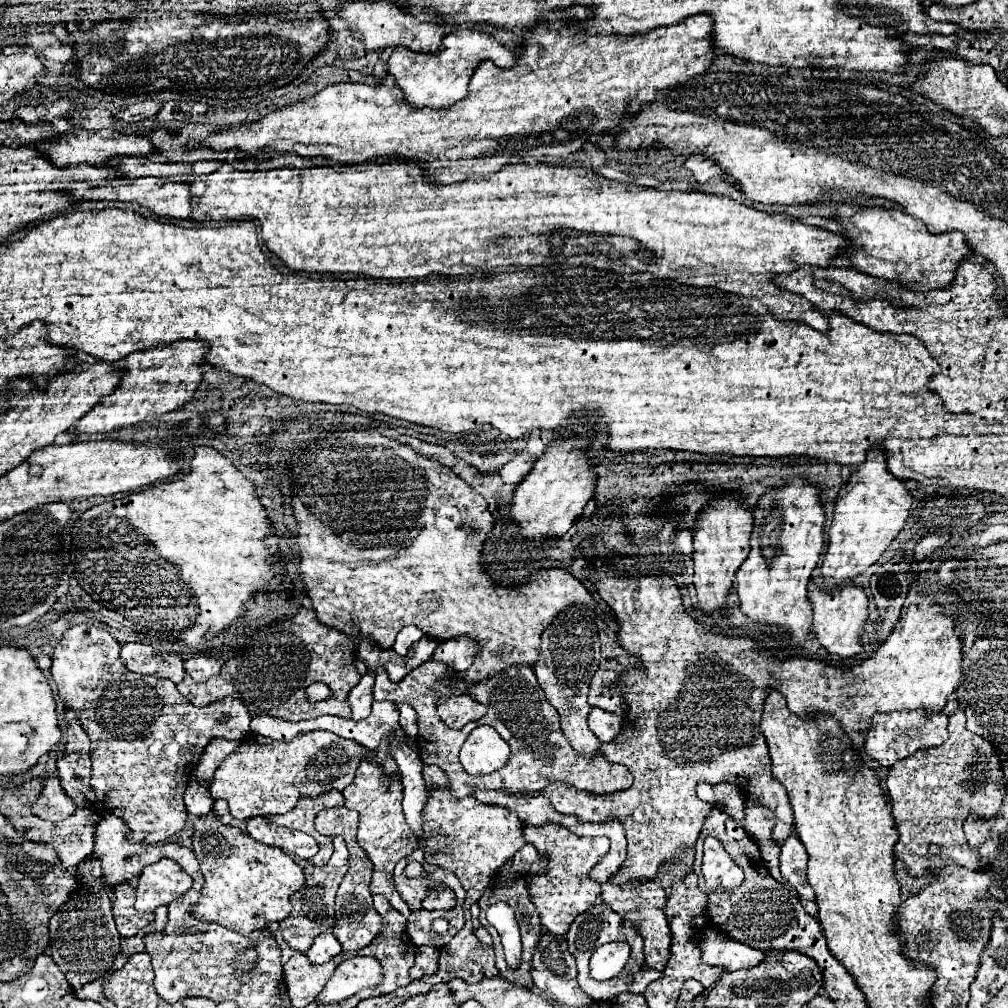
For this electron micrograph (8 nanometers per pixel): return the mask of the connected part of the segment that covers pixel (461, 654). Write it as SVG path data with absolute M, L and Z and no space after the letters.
M458 637L458 639L450 639L446 643L440 643L436 647L432 659L448 665L450 669L466 671L474 661L476 651L478 649L474 647L474 643L468 637Z

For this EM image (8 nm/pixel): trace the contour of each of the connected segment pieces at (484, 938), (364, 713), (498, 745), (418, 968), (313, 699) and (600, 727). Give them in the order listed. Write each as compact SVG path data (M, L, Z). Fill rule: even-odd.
M472 905L472 925L474 925L474 935L482 941L482 943L486 943L486 945L492 945L492 937L490 937L490 933L488 933L488 929L480 923L480 919L478 919L478 913L480 913L480 909L478 909L478 905Z
M368 671L366 675L362 675L360 683L356 687L352 687L352 691L348 693L348 705L352 709L352 719L354 721L362 721L370 715L374 701L372 687L374 687L374 673Z
M478 725L460 751L460 763L471 775L485 775L500 769L510 759L510 747L488 725Z
M416 947L410 977L420 979L424 975L432 975L436 967L438 967L438 949L436 947Z
M312 683L306 689L306 699L308 703L318 703L318 701L326 701L332 697L332 691L324 685L324 683Z
M592 707L590 709L590 715L588 715L588 725L592 729L592 733L604 741L604 743L610 743L612 739L616 739L616 735L620 733L622 729L622 719L618 715L612 715L604 709L596 709Z

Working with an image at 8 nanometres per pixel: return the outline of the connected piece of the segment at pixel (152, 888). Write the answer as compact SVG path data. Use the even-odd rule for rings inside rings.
M160 859L142 871L136 887L134 907L138 911L154 911L160 905L170 905L190 891L190 887L192 877L186 875L176 861Z

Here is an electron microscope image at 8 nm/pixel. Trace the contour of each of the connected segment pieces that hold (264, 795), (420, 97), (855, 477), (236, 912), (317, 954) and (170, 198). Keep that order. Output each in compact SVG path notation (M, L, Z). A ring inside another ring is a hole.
M310 731L288 743L250 733L242 739L240 749L228 755L216 769L210 795L214 799L228 801L234 819L282 815L292 811L302 797L316 799L332 789L344 791L352 783L358 763L364 759L380 765L388 777L400 775L398 763L392 755L392 735L386 735L378 749L366 749L356 741L342 739L328 731Z
M458 29L444 37L444 43L442 43L440 51L436 51L436 55L416 53L406 47L394 47L390 59L386 61L386 71L394 75L396 85L406 93L406 99L412 107L426 105L432 109L442 109L442 107L452 105L458 99L466 97L468 81L470 81L474 69L486 59L508 69L514 65L518 55L512 49L494 41L492 35L488 35L488 33L482 33L476 29Z
M872 447L868 451L866 463L852 471L848 485L838 493L834 519L828 531L828 551L822 563L824 585L832 589L852 583L870 565L874 565L902 529L910 505L912 497L904 489L904 481L890 475L884 453L878 447Z
M212 813L196 819L194 829L196 831L192 835L192 849L196 853L196 859L198 859L202 875L204 875L204 887L202 887L200 899L192 907L192 913L198 919L214 921L214 923L224 925L226 929L248 935L248 931L260 929L270 923L278 923L290 915L292 905L290 905L288 897L304 885L302 867L296 865L290 855L284 855L282 849L278 849L278 847L270 847L270 845L254 841L250 835L242 833L238 827L220 823Z
M328 929L328 931L324 931L324 933L314 941L314 945L312 945L310 951L306 953L306 957L310 959L310 963L320 965L320 963L326 963L326 961L330 961L332 957L336 957L340 951L342 951L342 945L340 945L338 939L332 935L332 929Z
M140 177L132 179L130 185L118 185L118 183L108 183L108 185L98 185L94 181L76 181L64 187L72 197L76 199L94 199L94 201L138 201L146 209L150 209L156 215L168 215L168 217L180 217L180 219L190 219L192 215L192 195L190 195L190 183L176 183L164 177Z

